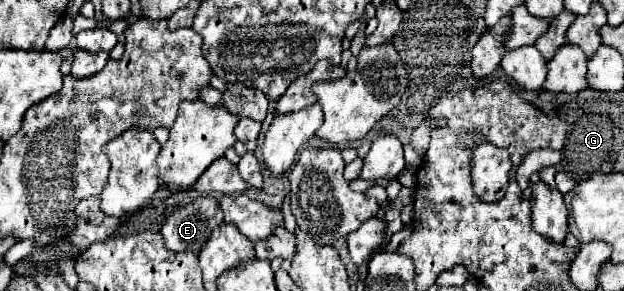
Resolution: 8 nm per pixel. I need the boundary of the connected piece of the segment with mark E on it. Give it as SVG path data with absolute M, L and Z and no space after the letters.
M196 198L176 210L162 226L160 234L168 250L198 254L210 234L222 224L222 210L216 198Z

